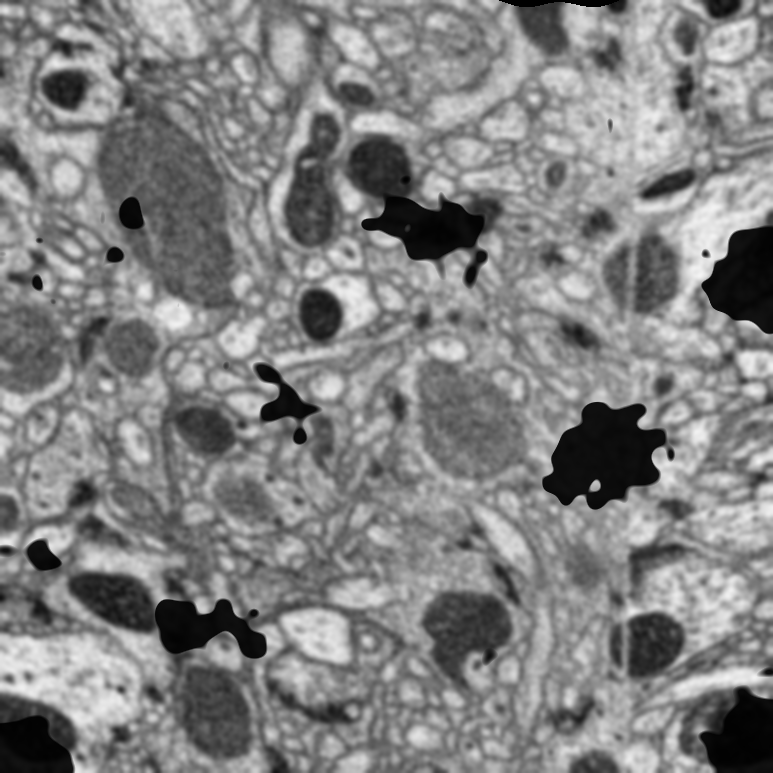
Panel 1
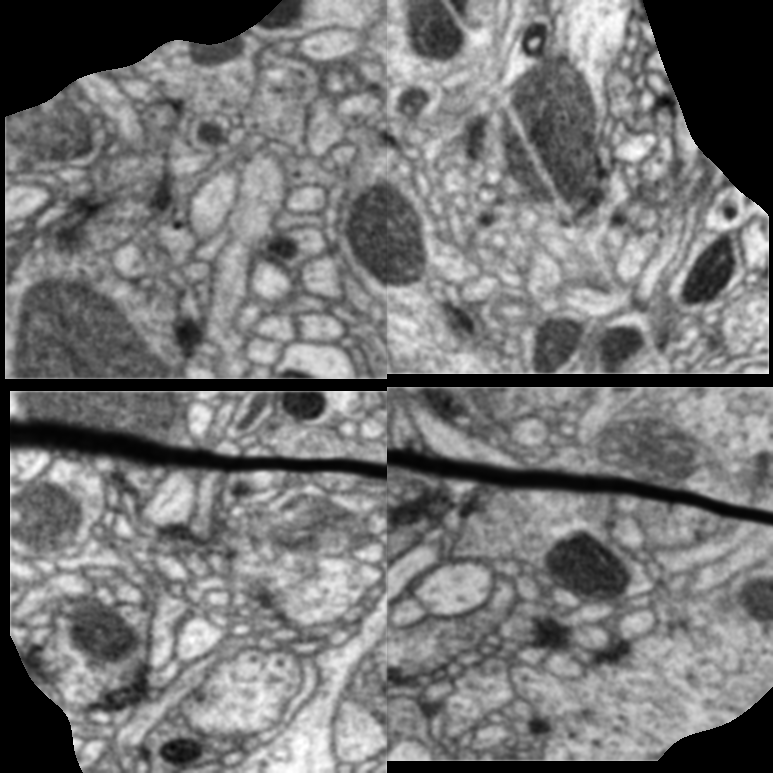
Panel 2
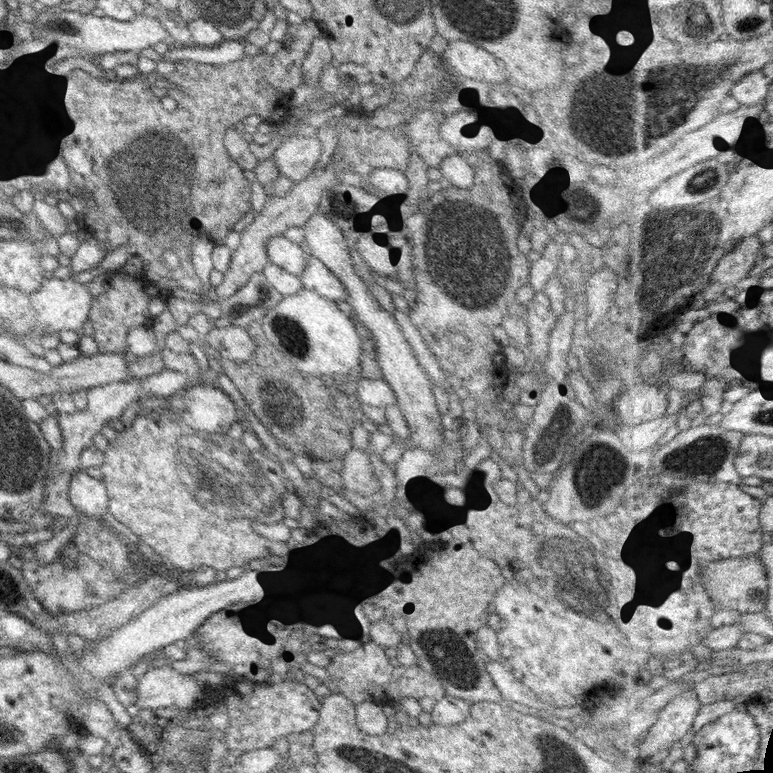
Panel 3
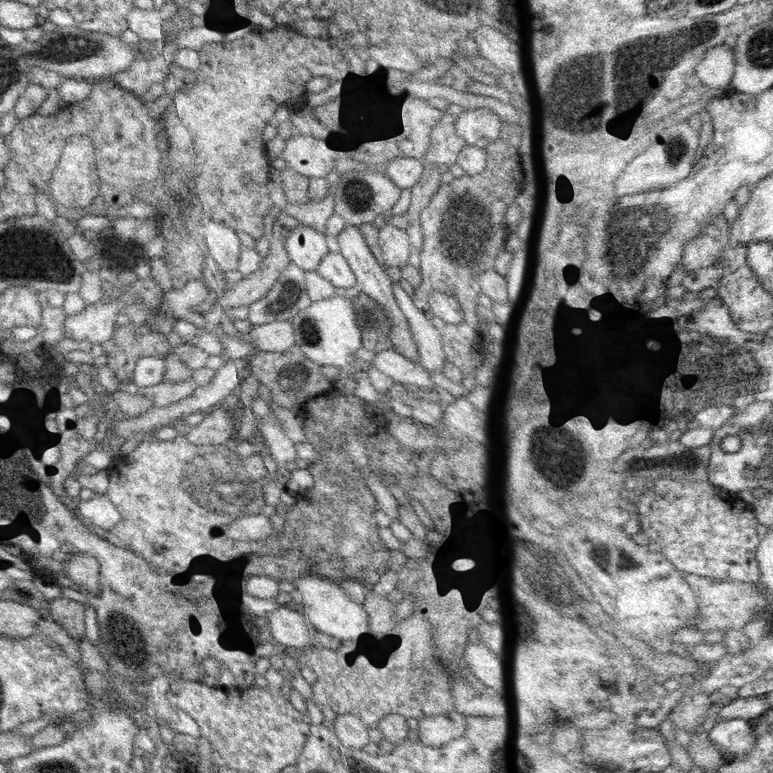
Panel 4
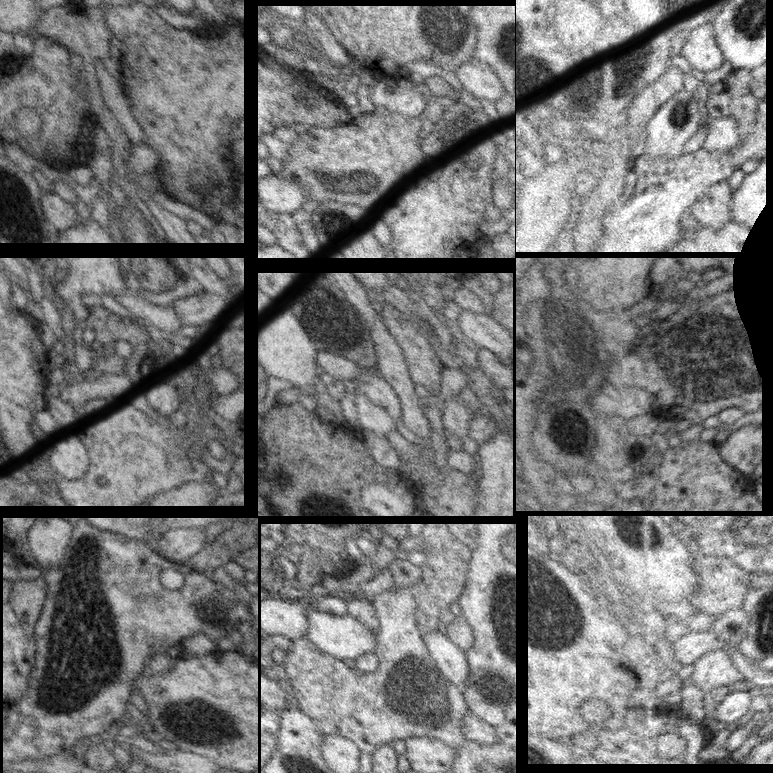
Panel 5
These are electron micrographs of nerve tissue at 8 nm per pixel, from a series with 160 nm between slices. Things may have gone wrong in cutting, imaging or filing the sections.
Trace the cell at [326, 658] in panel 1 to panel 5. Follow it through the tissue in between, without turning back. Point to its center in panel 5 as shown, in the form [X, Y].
[337, 637]

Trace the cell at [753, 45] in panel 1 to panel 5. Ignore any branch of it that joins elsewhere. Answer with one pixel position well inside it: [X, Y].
[701, 49]

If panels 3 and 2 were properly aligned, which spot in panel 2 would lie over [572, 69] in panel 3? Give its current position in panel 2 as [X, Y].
[386, 2]

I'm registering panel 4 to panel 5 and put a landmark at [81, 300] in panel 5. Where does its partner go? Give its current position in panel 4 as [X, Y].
[103, 322]

